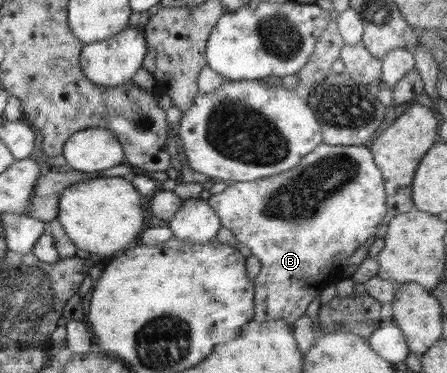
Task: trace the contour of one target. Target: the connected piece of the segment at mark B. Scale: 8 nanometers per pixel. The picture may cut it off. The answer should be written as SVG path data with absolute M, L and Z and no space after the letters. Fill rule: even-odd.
M326 143L320 144L320 148L312 150L308 156L304 156L304 160L296 168L292 168L292 170L288 170L284 174L267 176L246 182L231 183L224 191L210 195L206 200L207 204L210 208L214 209L215 214L221 221L221 225L232 232L232 235L238 242L248 246L251 254L260 261L260 273L253 280L255 284L255 313L253 314L253 321L261 323L282 319L288 321L292 326L300 316L305 314L309 302L312 302L316 297L320 297L320 292L324 288L328 288L330 284L336 284L340 279L348 278L345 277L344 270L349 266L343 267L339 262L343 262L347 257L352 256L353 252L357 252L357 248L363 242L366 242L371 236L378 234L378 230L380 230L378 222L384 220L387 212L387 207L385 206L386 197L387 194L380 169L376 166L374 157L370 154L368 148L364 148L364 146L330 146L330 144ZM327 266L329 266L329 272L325 274L324 270Z

